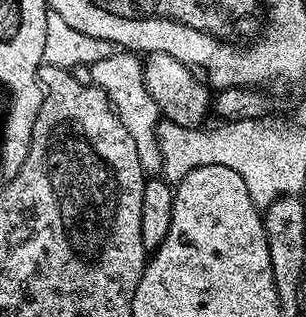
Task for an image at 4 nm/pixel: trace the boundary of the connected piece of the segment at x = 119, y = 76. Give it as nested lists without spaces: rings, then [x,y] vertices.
[[[133,52],[113,53],[117,54],[105,54],[90,64],[88,81],[109,97],[113,111],[119,116],[123,128],[127,128],[131,140],[135,140],[135,152],[139,152],[139,164],[146,175],[160,175],[161,153],[157,143],[157,123],[161,118],[161,110],[155,100],[151,100],[151,92],[147,92],[142,59]]]

